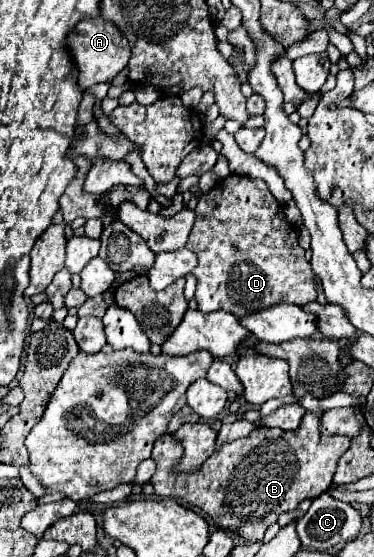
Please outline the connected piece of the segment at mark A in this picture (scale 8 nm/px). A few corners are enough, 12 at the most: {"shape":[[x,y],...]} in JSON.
{"shape":[[102,18],[66,38],[82,90],[112,82],[130,60],[124,34]]}

